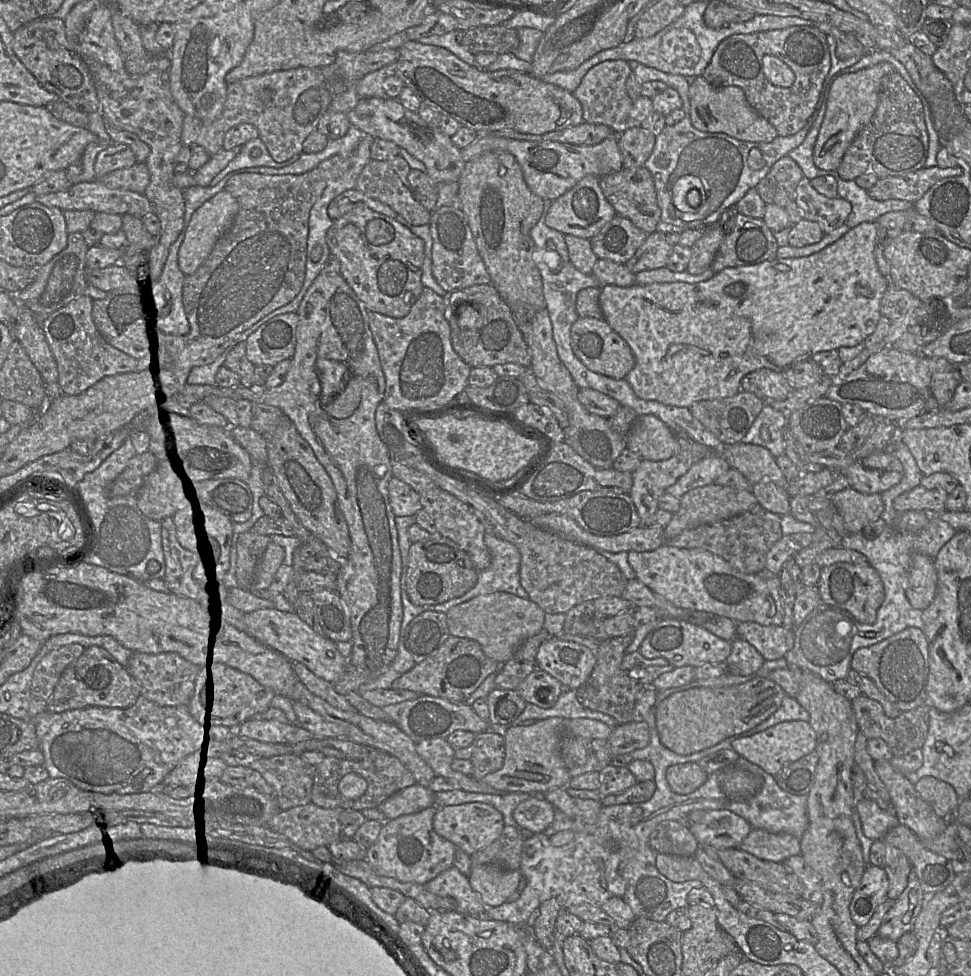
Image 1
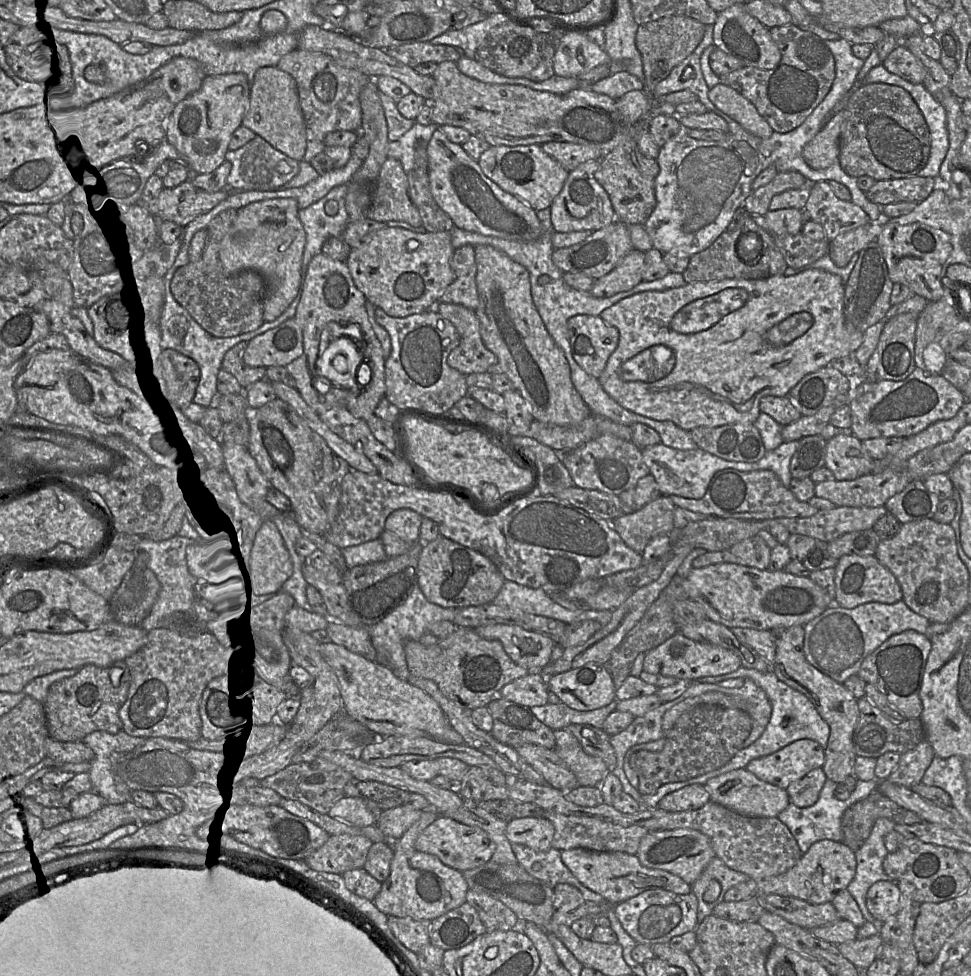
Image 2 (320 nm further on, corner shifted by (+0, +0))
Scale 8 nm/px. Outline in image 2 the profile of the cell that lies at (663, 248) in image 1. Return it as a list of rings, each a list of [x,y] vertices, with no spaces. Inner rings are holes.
[[[633,249],[608,274],[595,280],[590,293],[596,298],[608,298],[629,291],[643,281],[645,252]]]

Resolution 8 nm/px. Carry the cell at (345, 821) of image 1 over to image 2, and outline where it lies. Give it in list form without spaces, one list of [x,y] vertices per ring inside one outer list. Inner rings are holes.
[[[330,835],[320,848],[304,860],[314,870],[343,874],[364,867],[373,842],[362,835]]]

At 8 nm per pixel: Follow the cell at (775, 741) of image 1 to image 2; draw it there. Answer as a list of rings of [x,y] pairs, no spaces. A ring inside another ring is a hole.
[[[800,739],[775,753],[751,760],[746,769],[759,779],[786,790],[791,783],[803,778],[813,769],[822,768],[825,762],[824,752],[824,748],[818,742]]]

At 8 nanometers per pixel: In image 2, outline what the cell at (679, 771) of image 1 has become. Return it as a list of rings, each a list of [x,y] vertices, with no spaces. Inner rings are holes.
[[[687,785],[665,795],[658,803],[658,808],[669,812],[696,810],[711,801],[704,785]]]

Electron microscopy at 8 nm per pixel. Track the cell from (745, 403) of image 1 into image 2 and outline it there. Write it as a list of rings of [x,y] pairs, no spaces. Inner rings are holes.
[[[754,424],[697,427],[690,430],[690,436],[699,448],[727,461],[754,463],[766,453]]]

